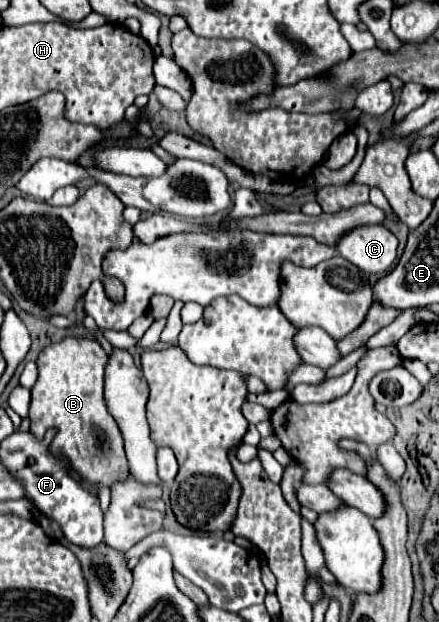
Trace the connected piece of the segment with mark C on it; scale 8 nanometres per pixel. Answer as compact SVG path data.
M361 226L341 238L339 254L365 274L387 274L397 258L397 238L383 226Z

